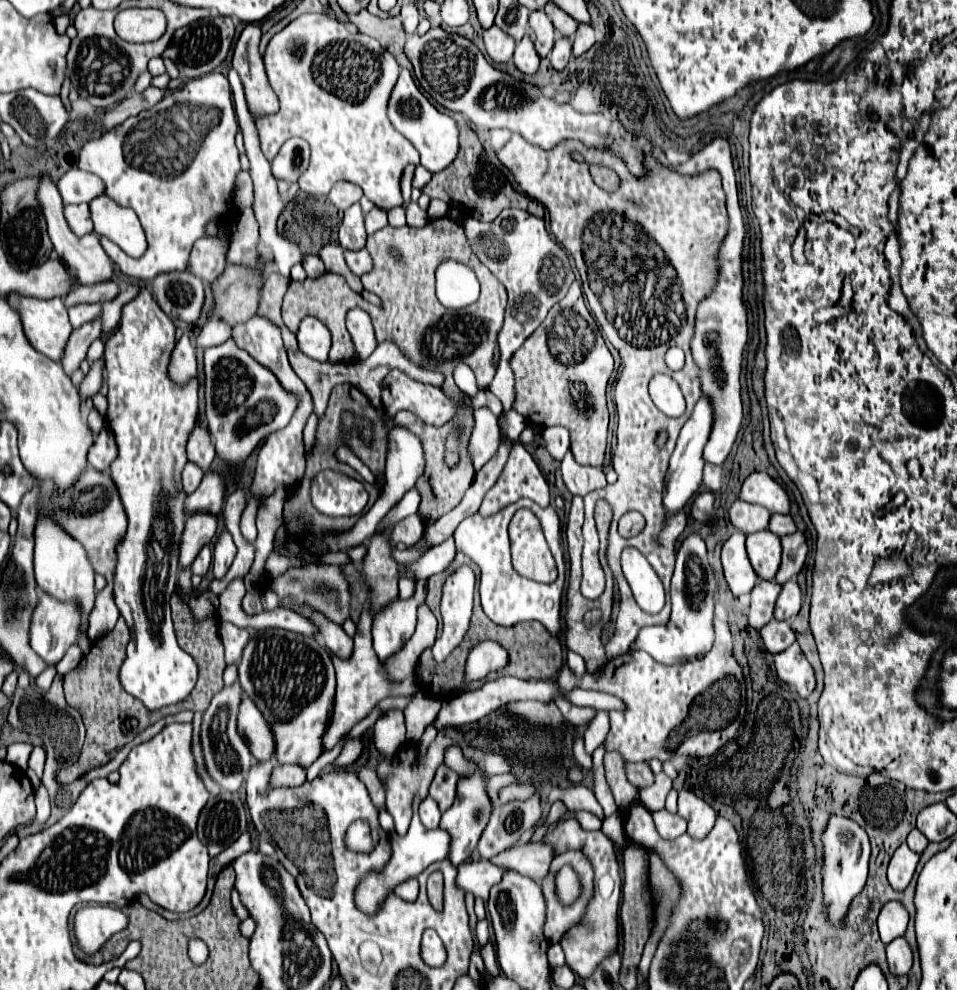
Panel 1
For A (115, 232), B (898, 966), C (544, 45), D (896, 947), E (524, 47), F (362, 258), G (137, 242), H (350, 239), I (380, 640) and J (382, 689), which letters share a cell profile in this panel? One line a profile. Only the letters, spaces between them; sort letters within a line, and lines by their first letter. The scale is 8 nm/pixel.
A G
B D
C
E
F
H
I
J

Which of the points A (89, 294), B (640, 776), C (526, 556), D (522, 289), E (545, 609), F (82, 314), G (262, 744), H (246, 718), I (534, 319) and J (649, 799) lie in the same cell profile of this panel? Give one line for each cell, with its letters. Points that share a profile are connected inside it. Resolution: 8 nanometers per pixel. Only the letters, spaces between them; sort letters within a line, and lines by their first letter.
A
B
C
D I
E
F
G H
J

